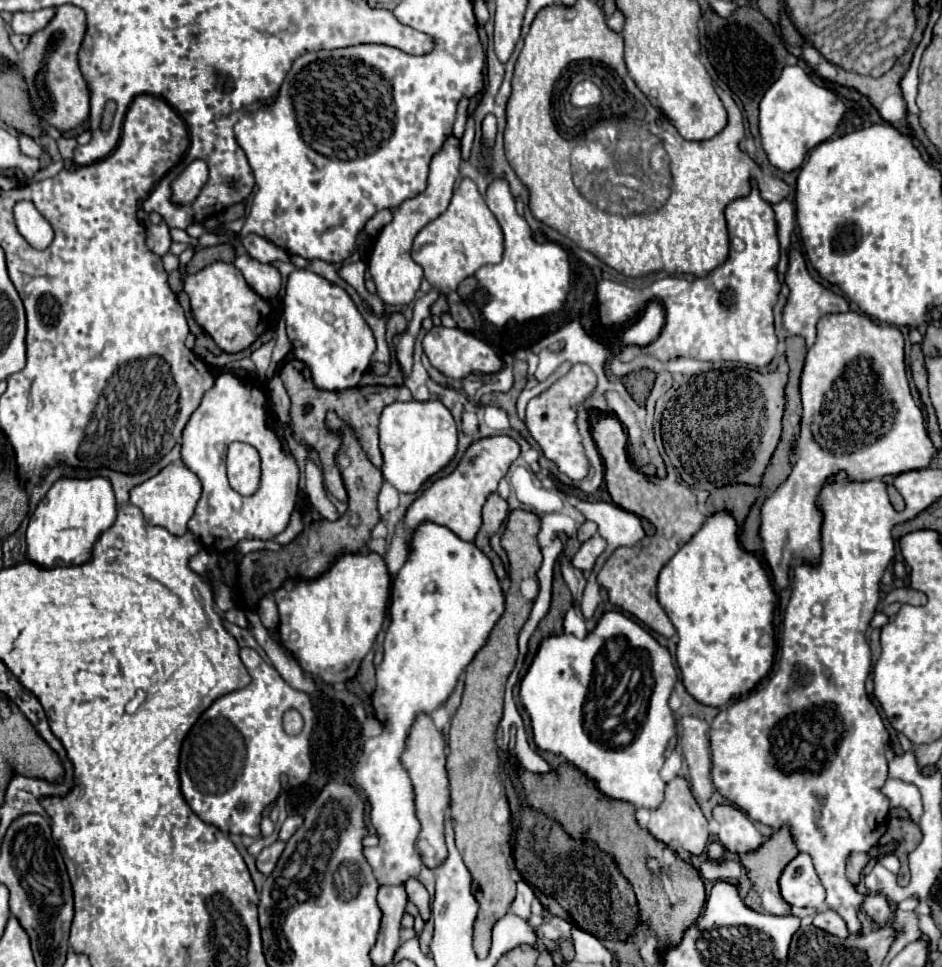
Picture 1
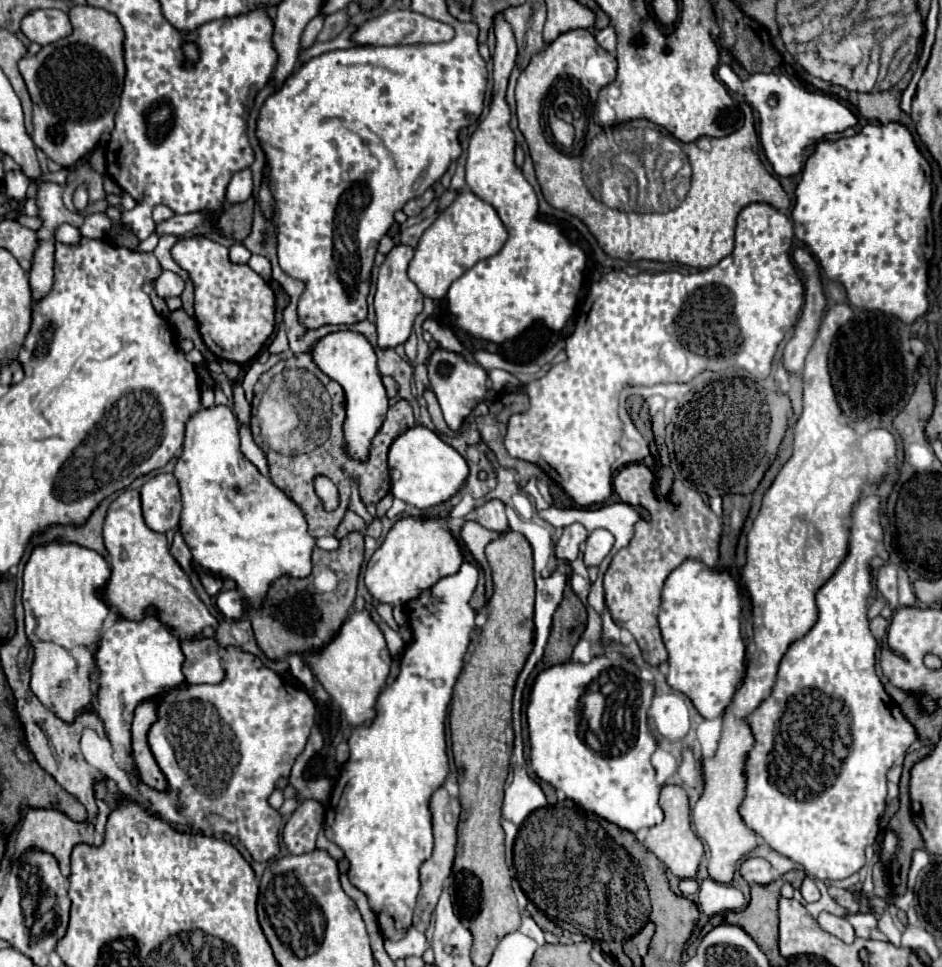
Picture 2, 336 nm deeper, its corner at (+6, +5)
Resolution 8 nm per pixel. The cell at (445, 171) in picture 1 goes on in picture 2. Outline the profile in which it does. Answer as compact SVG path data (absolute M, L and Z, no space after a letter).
M396 245L386 261L380 267L378 273L378 285L374 295L374 309L376 309L376 327L378 327L378 347L380 349L394 349L398 345L404 345L412 333L414 319L422 313L422 293L420 289L408 279L406 269L412 259L414 251L406 245Z

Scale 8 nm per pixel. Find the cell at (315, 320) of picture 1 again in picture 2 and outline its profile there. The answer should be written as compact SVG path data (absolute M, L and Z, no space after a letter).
M356 331L330 333L312 349L312 357L322 373L338 381L346 395L346 419L344 419L344 449L354 461L366 461L370 455L370 441L376 437L378 429L388 411L388 397L382 385L382 377L376 367L376 353L372 345Z

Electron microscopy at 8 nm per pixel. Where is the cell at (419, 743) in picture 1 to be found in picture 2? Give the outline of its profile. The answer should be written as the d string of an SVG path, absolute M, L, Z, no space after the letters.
M440 787L430 801L430 811L432 811L432 825L434 825L434 853L432 857L420 867L420 895L418 895L418 903L414 909L414 927L418 931L426 931L430 925L430 917L436 909L438 897L442 893L442 885L446 881L446 877L452 871L452 863L454 863L454 847L456 847L456 827L458 827L458 817L460 817L460 801L452 799L444 787Z

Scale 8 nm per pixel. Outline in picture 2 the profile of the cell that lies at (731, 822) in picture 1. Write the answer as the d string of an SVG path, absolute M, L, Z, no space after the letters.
M750 857L740 865L740 875L744 877L746 883L756 883L756 885L770 885L774 881L772 877L772 867L766 859L760 857Z

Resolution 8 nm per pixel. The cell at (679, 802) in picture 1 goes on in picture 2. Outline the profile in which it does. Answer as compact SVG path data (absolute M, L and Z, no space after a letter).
M664 785L660 793L660 807L664 811L664 821L660 825L650 827L648 837L646 837L646 847L652 851L676 877L680 879L694 879L698 873L700 859L704 857L704 847L702 841L694 835L690 829L690 809L688 809L688 795L682 787L678 785Z

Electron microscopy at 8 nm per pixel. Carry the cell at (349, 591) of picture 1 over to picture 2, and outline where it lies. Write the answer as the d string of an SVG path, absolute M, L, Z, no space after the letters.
M368 611L350 613L342 623L342 629L320 653L308 655L308 665L314 677L324 685L332 701L342 709L350 727L370 725L376 717L376 699L380 689L386 685L392 657L388 653L386 641Z

